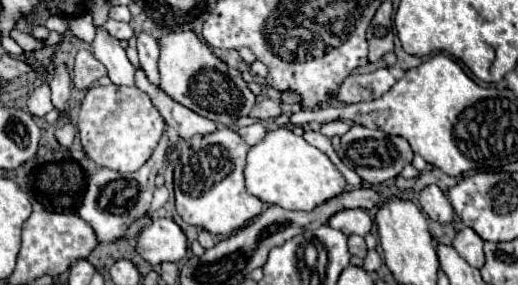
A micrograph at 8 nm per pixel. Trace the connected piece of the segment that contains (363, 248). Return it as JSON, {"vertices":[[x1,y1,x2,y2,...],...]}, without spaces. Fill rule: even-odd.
{"vertices":[[351,235,349,237,349,251,353,253,353,255,357,255,357,257,365,257,367,255,367,245,365,245,365,239,363,237,359,237,359,235]]}

